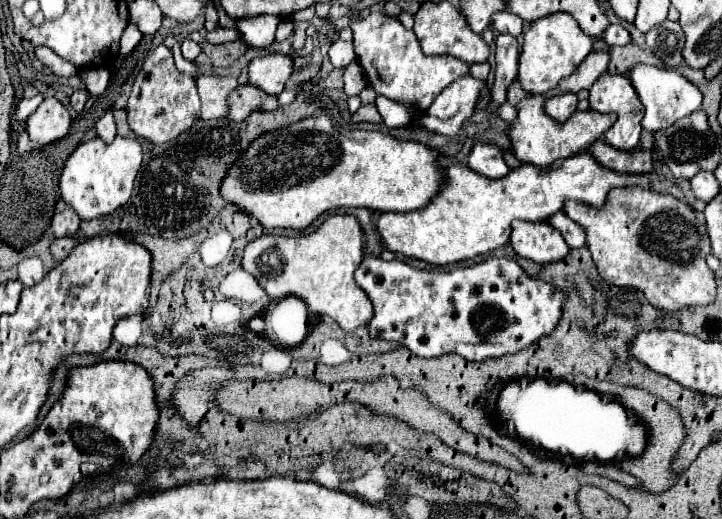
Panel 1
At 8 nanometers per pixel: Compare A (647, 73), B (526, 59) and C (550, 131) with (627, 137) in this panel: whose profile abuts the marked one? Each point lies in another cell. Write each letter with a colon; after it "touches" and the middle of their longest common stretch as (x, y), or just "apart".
A: touches (639, 99)
B: apart
C: touches (606, 112)

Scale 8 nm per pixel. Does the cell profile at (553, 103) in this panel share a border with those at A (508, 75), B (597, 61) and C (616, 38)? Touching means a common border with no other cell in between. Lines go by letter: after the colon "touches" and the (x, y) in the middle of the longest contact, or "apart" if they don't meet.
A: apart
B: touches (566, 92)
C: apart

